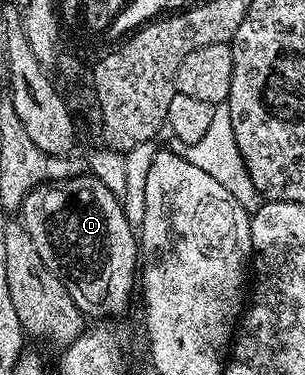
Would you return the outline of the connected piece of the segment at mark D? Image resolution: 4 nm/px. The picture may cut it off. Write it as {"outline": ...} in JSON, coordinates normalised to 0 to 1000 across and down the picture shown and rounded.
{"outline":[[[302,467],[230,469],[220,483],[151,491],[105,504],[75,549],[75,597],[115,637],[115,661],[141,701],[220,765],[233,797],[259,816],[269,837],[305,851],[370,851],[423,813],[436,792],[436,757],[456,749],[456,632],[423,600],[400,528],[384,525],[325,477]]]}

